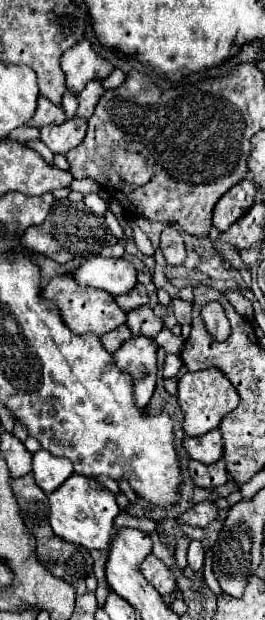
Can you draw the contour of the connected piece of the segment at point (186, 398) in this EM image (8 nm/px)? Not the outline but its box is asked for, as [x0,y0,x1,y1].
[177,368,239,436]

